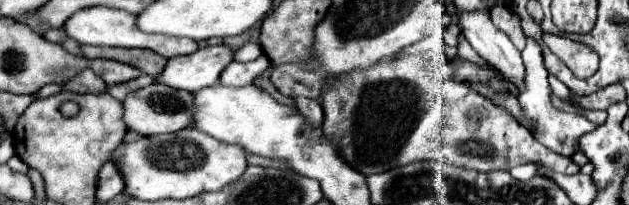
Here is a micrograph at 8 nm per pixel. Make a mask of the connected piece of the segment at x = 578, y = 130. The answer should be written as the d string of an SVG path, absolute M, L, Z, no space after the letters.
M527 39L527 47L523 49L523 63L525 63L525 89L521 91L517 101L519 101L519 107L521 107L523 115L525 115L525 121L533 127L533 135L541 145L545 145L547 149L551 149L551 151L555 151L559 155L571 157L577 151L579 137L599 129L599 125L587 121L581 115L575 115L575 113L569 113L569 111L561 111L561 109L557 109L553 105L551 85L547 81L547 71L545 71L543 57L541 57L541 47L531 39Z

